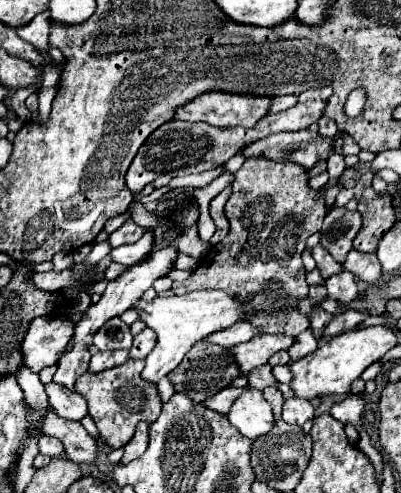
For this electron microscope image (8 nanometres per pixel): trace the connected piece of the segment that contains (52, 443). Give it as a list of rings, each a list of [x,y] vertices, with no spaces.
[[[43,435],[43,437],[39,439],[39,451],[41,451],[43,455],[49,455],[49,457],[63,457],[63,455],[65,455],[63,443],[61,443],[59,439],[47,437],[47,435]]]

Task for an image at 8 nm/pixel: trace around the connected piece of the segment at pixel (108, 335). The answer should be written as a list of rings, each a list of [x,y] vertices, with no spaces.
[[[119,317],[105,323],[105,327],[99,329],[99,333],[93,337],[93,345],[99,351],[107,349],[129,349],[133,343],[133,335],[129,331],[129,325],[125,325]]]

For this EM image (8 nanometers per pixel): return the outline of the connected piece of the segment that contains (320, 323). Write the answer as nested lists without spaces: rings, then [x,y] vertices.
[[[315,311],[315,317],[313,317],[313,321],[311,321],[311,327],[313,327],[313,333],[315,333],[315,337],[317,339],[321,339],[321,331],[323,331],[323,327],[327,325],[331,321],[331,315],[329,313],[325,313],[325,311]]]

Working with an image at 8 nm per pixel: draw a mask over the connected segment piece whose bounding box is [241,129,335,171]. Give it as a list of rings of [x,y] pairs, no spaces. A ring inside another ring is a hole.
[[[309,129],[295,133],[277,133],[265,139],[253,141],[249,147],[241,149],[243,157],[263,157],[273,161],[293,161],[311,171],[317,161],[325,161],[333,151],[335,139],[321,137]]]

